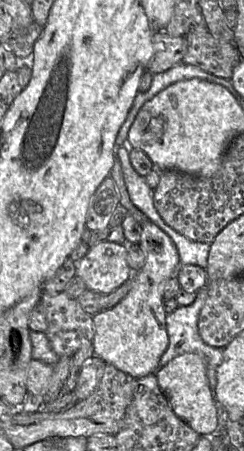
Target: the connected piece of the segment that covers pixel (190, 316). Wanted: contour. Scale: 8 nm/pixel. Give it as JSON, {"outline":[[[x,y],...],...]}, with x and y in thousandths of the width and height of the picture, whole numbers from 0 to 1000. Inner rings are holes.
{"outline":[[[848,641],[807,647],[799,667],[770,678],[734,678],[680,701],[693,747],[684,776],[660,789],[652,814],[758,783],[807,783],[848,803],[848,836],[873,869],[889,851],[889,816],[914,800],[914,774],[844,763],[811,734],[811,707],[848,661]]]}

